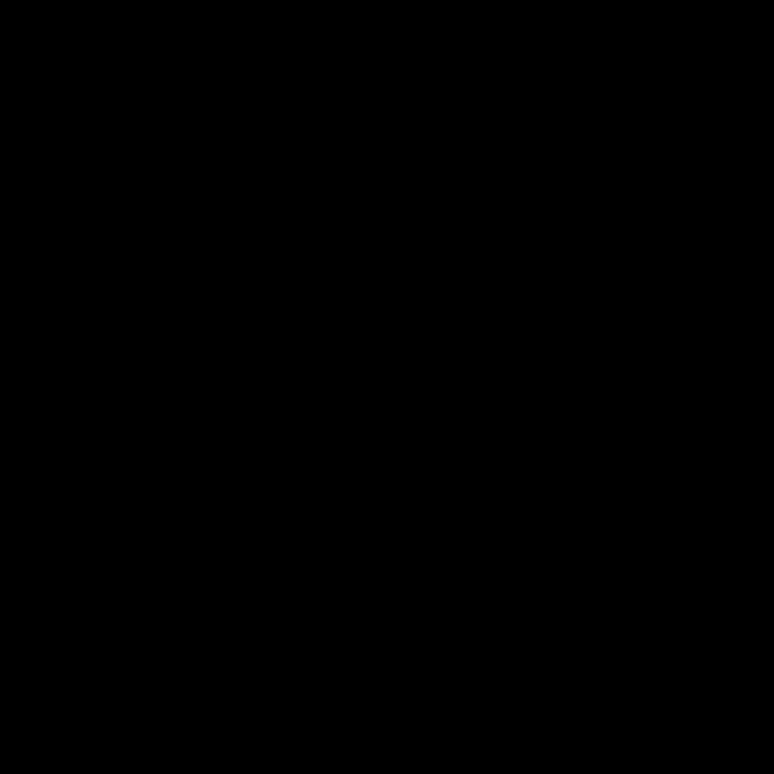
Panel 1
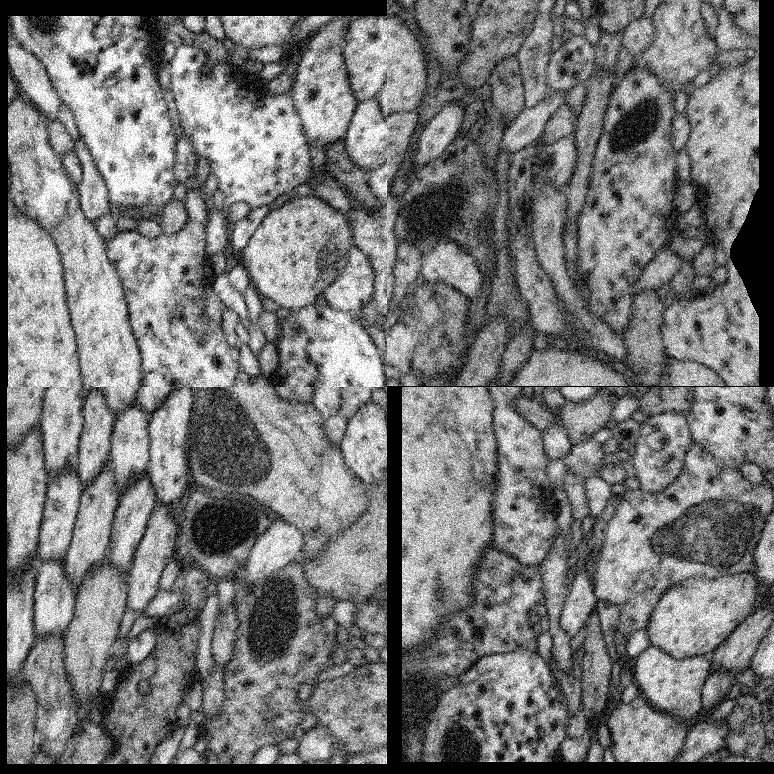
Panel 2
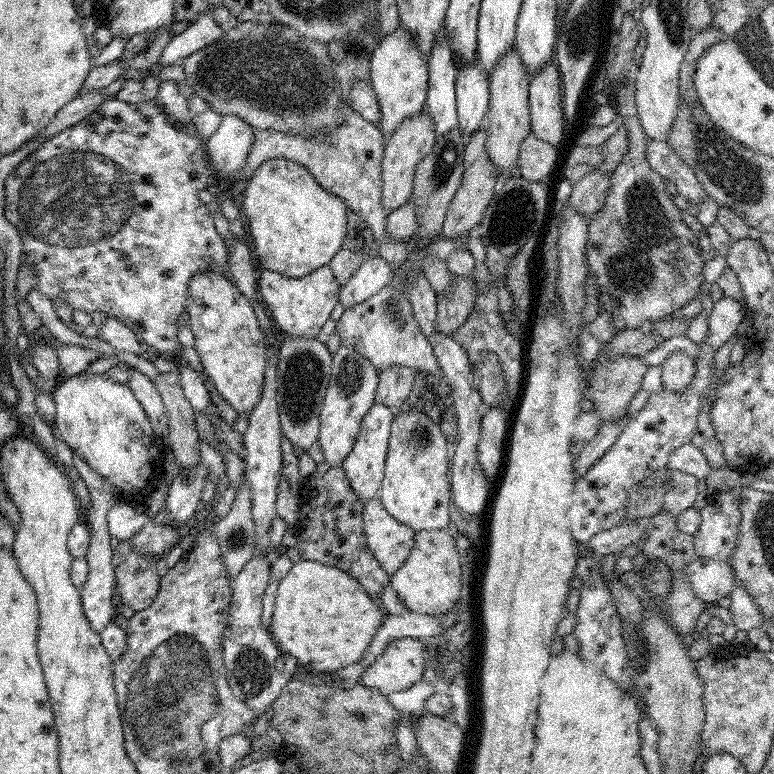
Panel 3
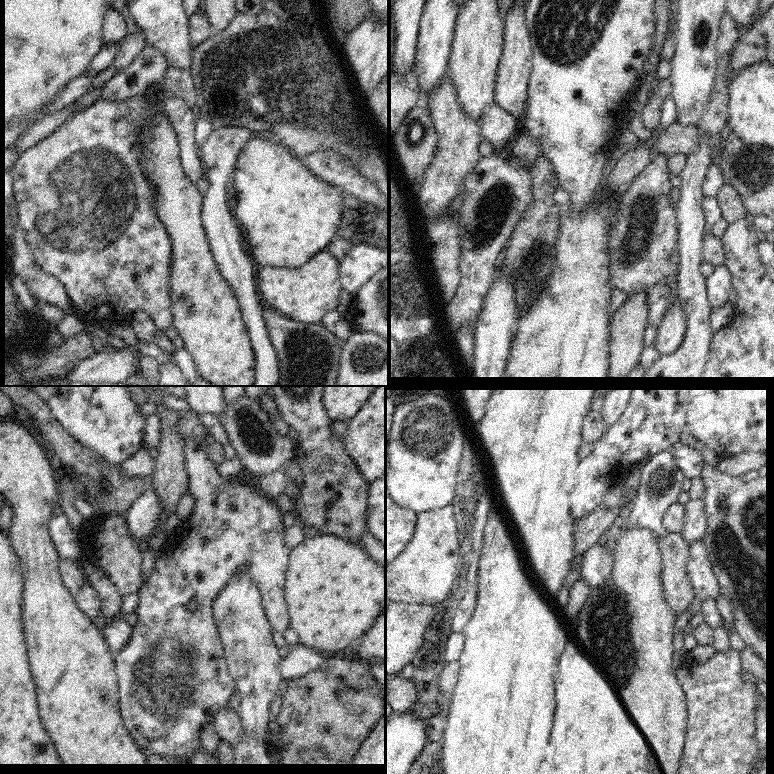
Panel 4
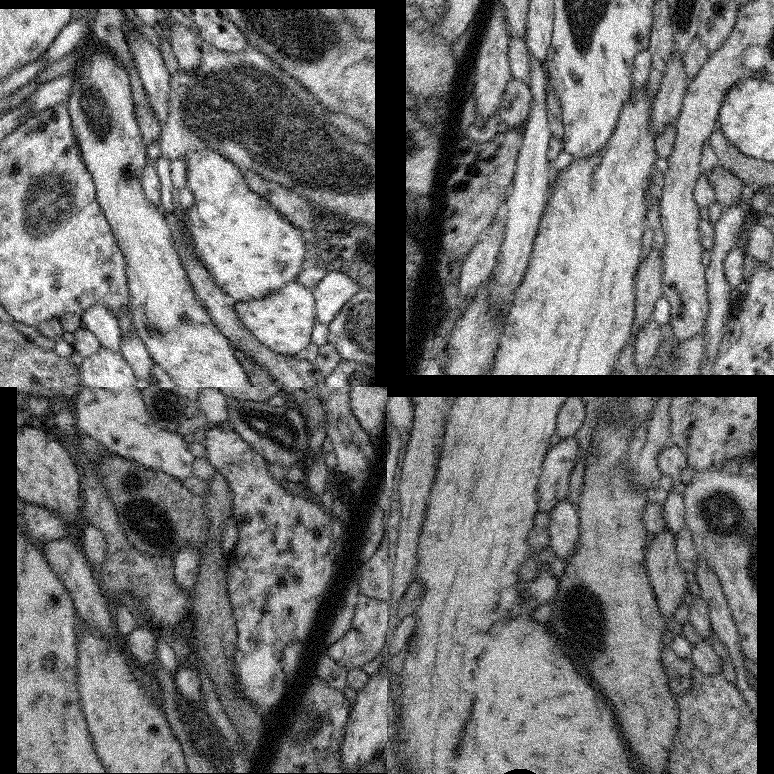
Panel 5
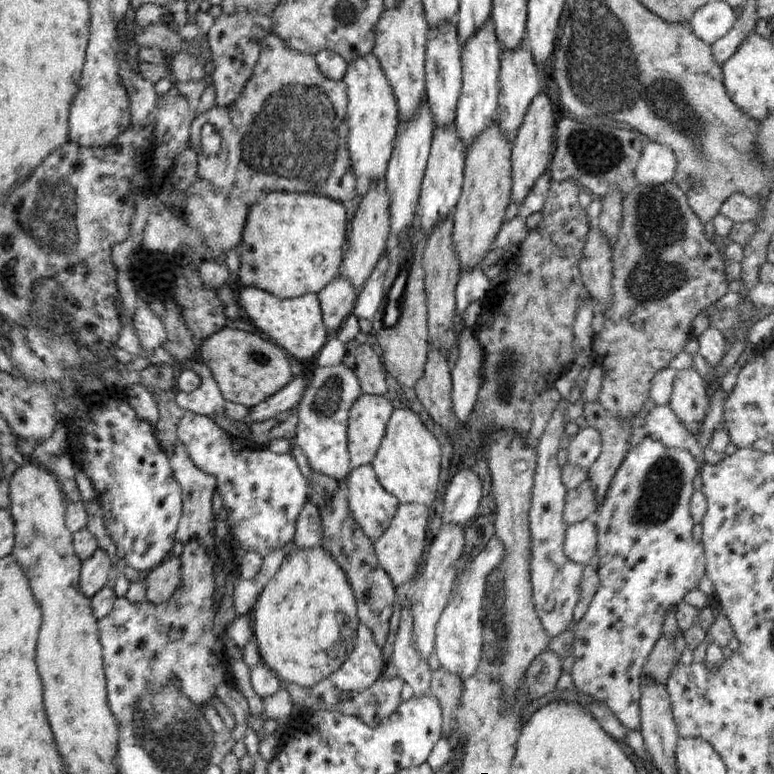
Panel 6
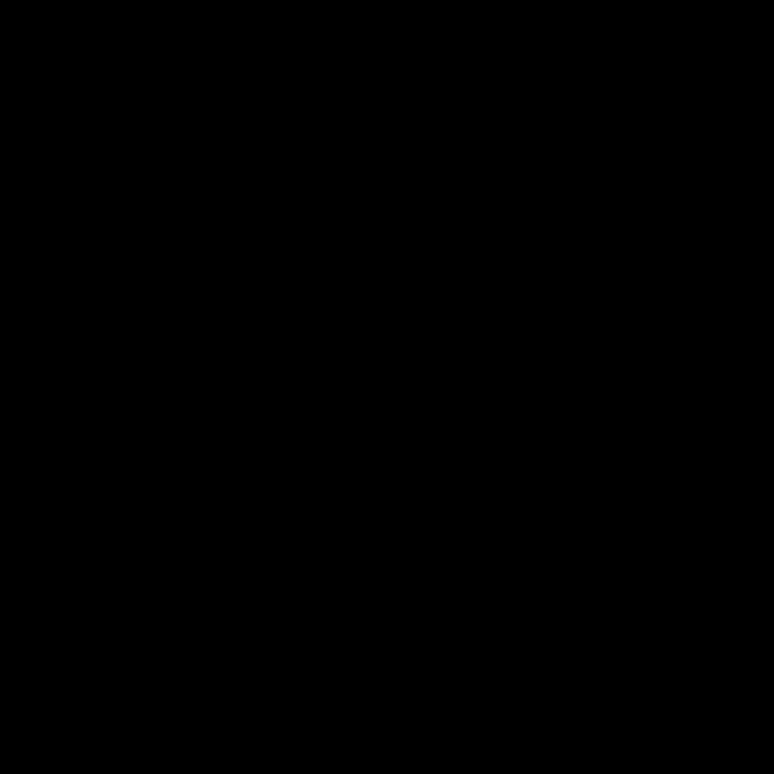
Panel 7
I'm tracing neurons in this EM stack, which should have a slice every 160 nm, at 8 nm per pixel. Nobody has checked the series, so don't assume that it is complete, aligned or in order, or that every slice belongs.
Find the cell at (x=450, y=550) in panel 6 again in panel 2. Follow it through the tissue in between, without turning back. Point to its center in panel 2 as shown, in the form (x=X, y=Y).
(x=408, y=258)

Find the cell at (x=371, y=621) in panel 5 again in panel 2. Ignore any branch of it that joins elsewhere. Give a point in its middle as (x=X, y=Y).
(x=356, y=287)

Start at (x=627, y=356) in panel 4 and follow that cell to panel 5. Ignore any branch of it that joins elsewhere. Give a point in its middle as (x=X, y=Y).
(x=650, y=277)

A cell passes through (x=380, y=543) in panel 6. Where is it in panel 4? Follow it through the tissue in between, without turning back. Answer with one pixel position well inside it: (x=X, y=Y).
(x=426, y=572)

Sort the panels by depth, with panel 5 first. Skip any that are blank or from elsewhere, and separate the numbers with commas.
5, 4, 3, 6, 2

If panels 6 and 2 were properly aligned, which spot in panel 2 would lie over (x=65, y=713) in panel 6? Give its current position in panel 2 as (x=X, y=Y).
(x=89, y=347)

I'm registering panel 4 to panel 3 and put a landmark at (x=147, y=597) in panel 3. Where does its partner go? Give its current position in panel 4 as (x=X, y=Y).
(x=139, y=577)

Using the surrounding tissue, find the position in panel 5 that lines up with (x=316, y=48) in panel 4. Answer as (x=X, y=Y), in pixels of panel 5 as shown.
(x=292, y=95)

